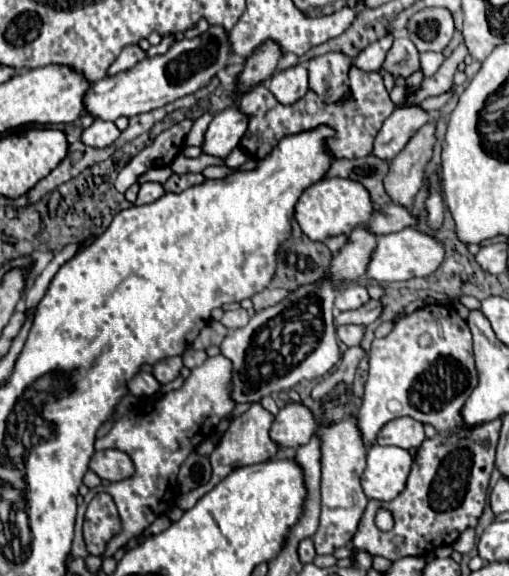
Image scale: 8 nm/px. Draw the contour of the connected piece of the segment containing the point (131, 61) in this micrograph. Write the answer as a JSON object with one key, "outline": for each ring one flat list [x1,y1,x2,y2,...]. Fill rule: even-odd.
{"outline":[[125,47,123,51,121,51,121,55,113,61,113,65,109,67,109,77,111,75,117,75,117,73,121,73,121,71,127,71,127,69,131,69,133,65,137,65,141,59,145,59,145,51,141,49,141,47]]}

